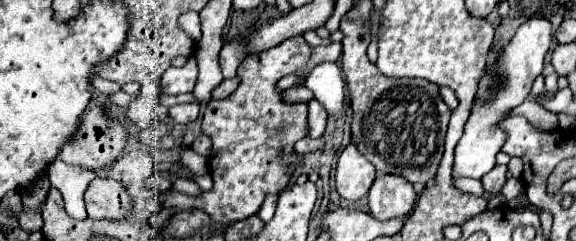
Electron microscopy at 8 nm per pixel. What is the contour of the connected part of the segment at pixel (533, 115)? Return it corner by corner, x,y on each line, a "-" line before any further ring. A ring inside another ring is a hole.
527,97
519,107
511,109
509,117
511,115
523,115
535,129
541,129
541,131
551,131
553,127
557,127
557,115
547,111
543,105
539,105
531,97

